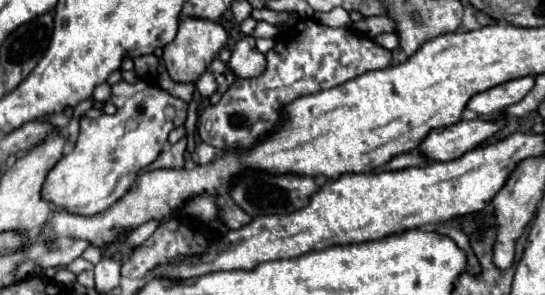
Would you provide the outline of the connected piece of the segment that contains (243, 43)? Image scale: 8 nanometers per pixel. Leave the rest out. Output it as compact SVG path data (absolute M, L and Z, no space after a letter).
M246 35L236 43L232 51L232 61L228 61L228 71L236 79L252 79L266 69L266 57L256 49L254 41L256 39L252 35Z

